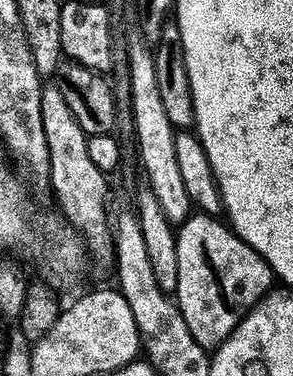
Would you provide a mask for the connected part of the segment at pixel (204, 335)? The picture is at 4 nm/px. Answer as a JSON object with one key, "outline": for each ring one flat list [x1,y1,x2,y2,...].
{"outline":[[195,213,177,231,180,280,176,301,184,320,206,351,219,350,236,328,275,289,274,269,225,221]]}

